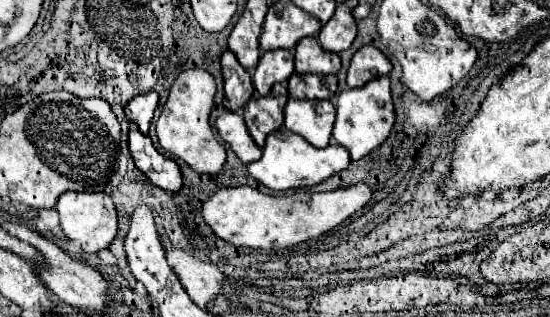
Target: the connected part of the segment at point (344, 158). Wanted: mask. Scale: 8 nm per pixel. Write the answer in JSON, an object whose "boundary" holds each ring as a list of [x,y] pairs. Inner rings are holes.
{"boundary":[[[281,127],[267,137],[265,147],[263,147],[263,157],[255,163],[249,163],[247,169],[265,187],[275,189],[275,191],[285,191],[291,187],[317,185],[317,183],[329,179],[333,173],[347,169],[349,163],[351,163],[351,157],[345,147],[329,145],[325,149],[317,149],[309,141],[305,141],[301,135]]]}

